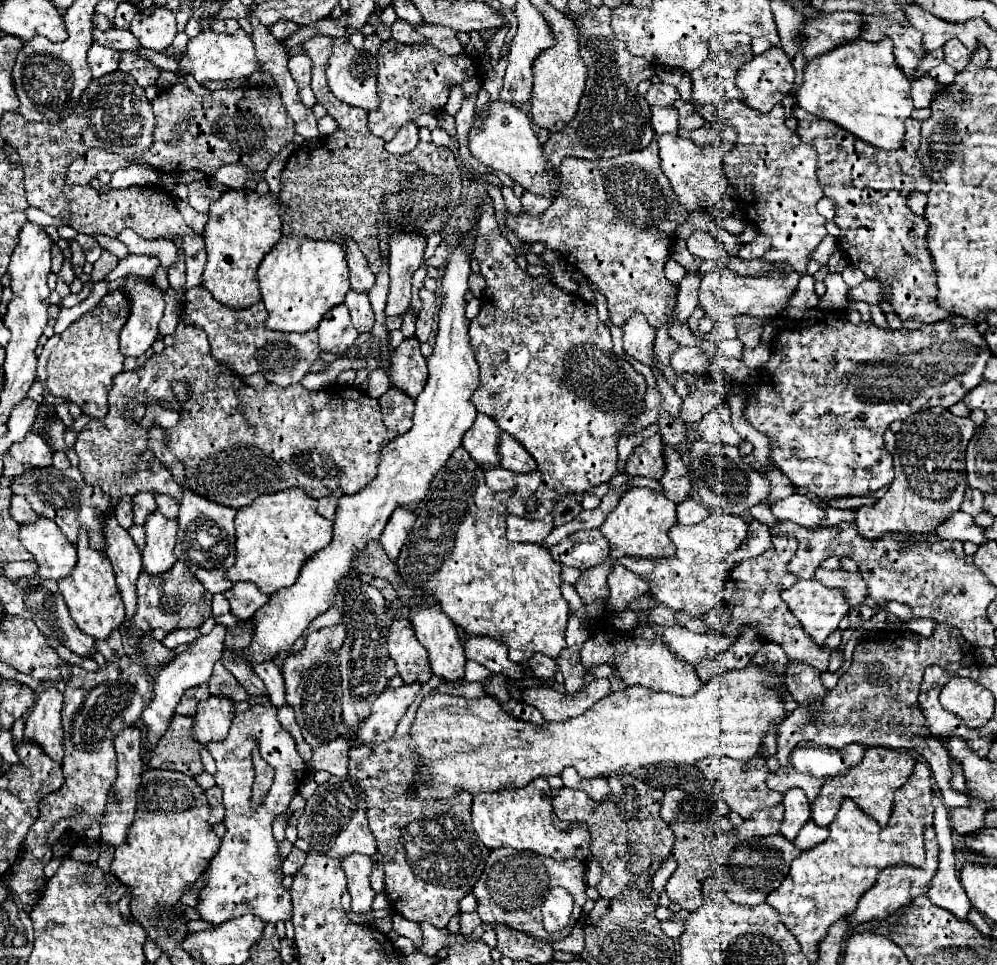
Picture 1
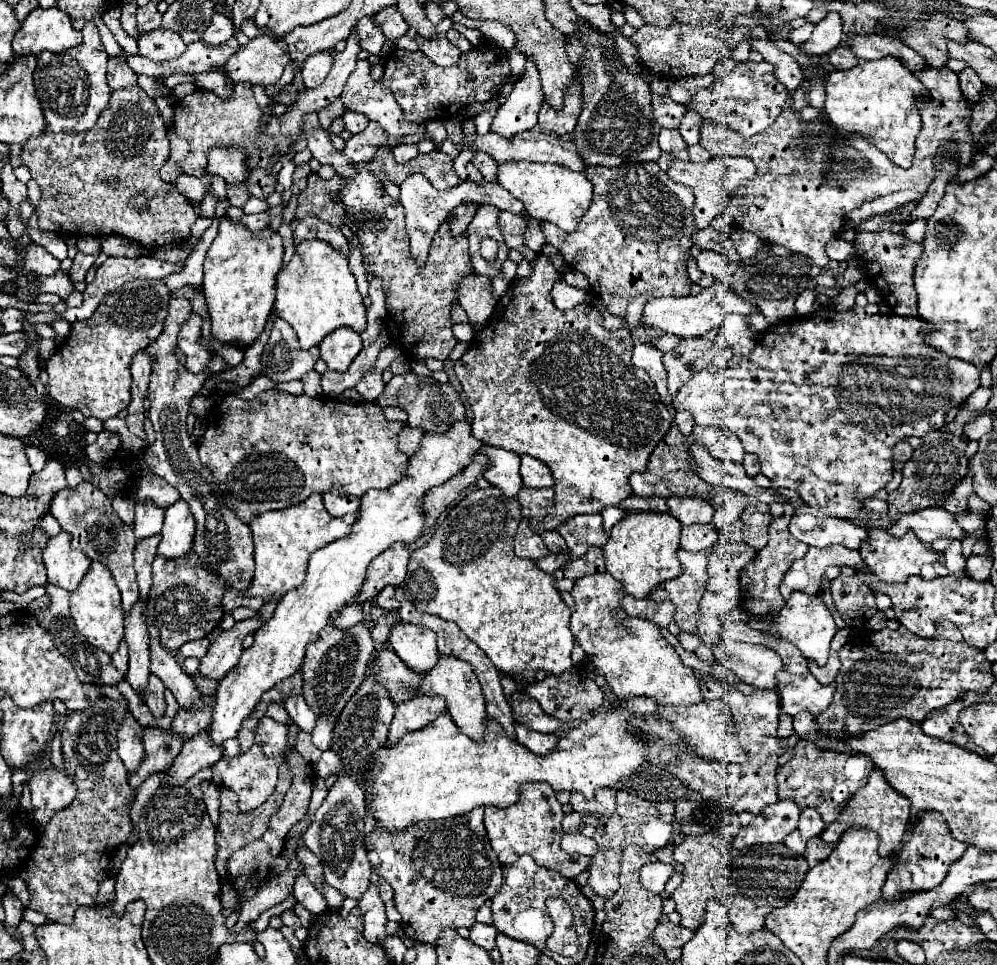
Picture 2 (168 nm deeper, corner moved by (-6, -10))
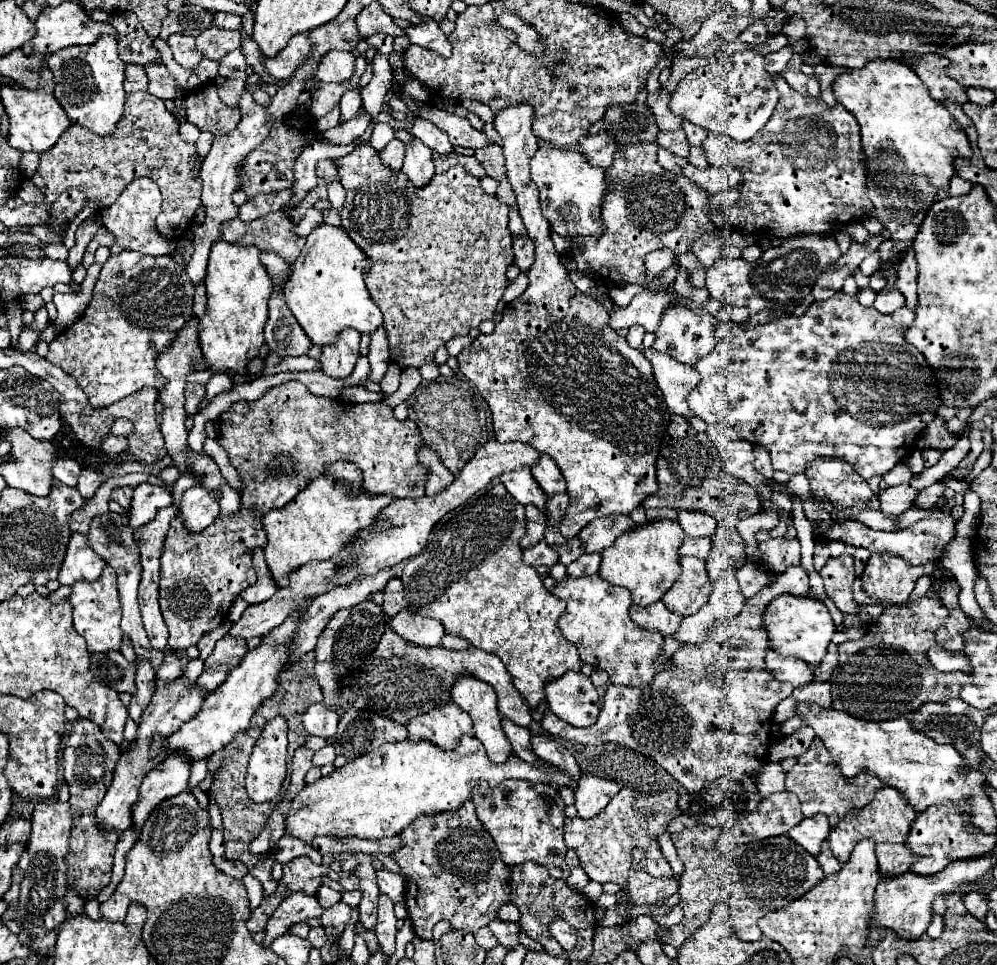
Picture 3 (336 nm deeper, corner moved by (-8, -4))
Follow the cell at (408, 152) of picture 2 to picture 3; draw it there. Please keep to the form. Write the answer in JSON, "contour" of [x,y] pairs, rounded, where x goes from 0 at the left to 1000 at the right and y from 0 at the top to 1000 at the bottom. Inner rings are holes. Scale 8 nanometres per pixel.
{"contour":[[[393,145],[383,158],[381,158],[381,164],[383,168],[387,168],[393,176],[401,176],[403,174],[403,168],[405,168],[405,158],[407,158],[407,151],[401,147],[401,145]]]}

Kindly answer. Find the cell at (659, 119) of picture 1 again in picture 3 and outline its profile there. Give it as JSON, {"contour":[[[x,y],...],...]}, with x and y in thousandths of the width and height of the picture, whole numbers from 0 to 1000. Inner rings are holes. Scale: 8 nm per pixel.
{"contour":[[[684,133],[676,135],[676,137],[662,137],[658,141],[658,147],[664,151],[664,153],[670,153],[672,158],[676,158],[678,162],[684,162],[684,164],[690,164],[690,155],[692,155],[692,149],[688,145],[688,139]]]}

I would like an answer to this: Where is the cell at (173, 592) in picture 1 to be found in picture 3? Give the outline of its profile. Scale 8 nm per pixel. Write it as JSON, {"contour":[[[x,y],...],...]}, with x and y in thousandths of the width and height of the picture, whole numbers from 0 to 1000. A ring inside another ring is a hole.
{"contour":[[[241,526],[239,535],[221,537],[205,551],[189,553],[179,537],[173,539],[164,570],[160,576],[160,630],[169,647],[169,667],[173,674],[187,674],[197,667],[205,655],[211,655],[229,640],[237,618],[257,603],[253,589],[253,570],[265,568],[267,551],[263,537]]]}

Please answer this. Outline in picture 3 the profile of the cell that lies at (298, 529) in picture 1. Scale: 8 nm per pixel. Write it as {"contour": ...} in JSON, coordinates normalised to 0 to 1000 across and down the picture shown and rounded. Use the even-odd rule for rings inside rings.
{"contour":[[[319,493],[301,510],[287,526],[273,528],[263,537],[269,562],[265,568],[267,584],[273,593],[277,607],[289,605],[289,595],[309,582],[329,580],[339,574],[349,558],[359,549],[369,545],[383,526],[387,526],[395,516],[393,514],[349,514],[343,506],[335,504],[335,497]]]}

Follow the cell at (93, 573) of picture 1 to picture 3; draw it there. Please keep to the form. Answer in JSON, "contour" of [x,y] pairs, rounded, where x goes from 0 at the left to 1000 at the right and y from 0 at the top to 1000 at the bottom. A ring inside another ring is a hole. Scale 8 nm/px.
{"contour":[[[106,584],[98,601],[74,605],[72,616],[70,616],[70,626],[72,626],[74,651],[82,661],[86,661],[90,676],[120,674],[120,669],[122,669],[122,653],[120,653],[122,632],[120,632],[120,622],[118,622],[118,603],[114,597],[114,589],[110,589]]]}

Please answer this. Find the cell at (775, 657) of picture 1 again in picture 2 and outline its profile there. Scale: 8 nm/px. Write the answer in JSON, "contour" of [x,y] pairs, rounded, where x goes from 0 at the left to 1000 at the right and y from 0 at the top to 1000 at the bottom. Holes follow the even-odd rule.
{"contour":[[[782,698],[782,725],[784,738],[790,742],[798,742],[804,736],[810,736],[814,742],[824,740],[837,719],[837,709],[824,711],[816,705],[814,698],[796,701],[796,698]]]}

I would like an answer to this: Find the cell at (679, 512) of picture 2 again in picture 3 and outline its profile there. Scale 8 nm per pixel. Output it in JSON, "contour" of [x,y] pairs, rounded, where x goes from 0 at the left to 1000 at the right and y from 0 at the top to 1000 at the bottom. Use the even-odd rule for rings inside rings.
{"contour":[[[680,531],[680,543],[686,547],[688,555],[716,555],[718,539],[706,531]]]}

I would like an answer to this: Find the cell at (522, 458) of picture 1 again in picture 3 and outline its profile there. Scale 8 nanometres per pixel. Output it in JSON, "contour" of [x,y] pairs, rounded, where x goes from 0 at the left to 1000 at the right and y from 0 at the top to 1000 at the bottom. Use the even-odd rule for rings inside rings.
{"contour":[[[544,470],[540,481],[534,485],[534,493],[542,502],[542,506],[548,510],[548,514],[554,514],[558,510],[568,510],[568,499],[564,489],[560,487],[558,479],[548,470]]]}

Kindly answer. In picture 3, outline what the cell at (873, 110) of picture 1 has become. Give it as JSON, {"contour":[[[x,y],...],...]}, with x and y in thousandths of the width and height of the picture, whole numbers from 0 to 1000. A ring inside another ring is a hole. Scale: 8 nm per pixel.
{"contour":[[[881,60],[871,64],[867,70],[849,73],[835,85],[835,95],[841,108],[855,116],[863,128],[865,153],[871,172],[871,203],[879,216],[879,226],[895,240],[899,261],[907,261],[915,253],[927,228],[927,222],[935,211],[937,201],[943,195],[949,195],[953,184],[957,182],[955,166],[959,162],[973,164],[971,143],[963,128],[951,118],[951,114],[941,108],[941,104],[933,102],[929,89],[923,85],[919,75],[903,62]]]}

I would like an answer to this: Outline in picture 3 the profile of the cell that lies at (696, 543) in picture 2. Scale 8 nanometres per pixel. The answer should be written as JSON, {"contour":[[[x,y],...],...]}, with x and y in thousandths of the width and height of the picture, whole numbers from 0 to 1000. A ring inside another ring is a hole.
{"contour":[[[708,555],[702,558],[688,558],[680,570],[682,576],[698,576],[698,578],[708,578],[712,574],[714,560],[708,560]]]}

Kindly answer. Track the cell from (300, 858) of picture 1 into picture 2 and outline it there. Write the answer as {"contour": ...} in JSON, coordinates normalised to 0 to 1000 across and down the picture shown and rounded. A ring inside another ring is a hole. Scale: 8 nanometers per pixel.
{"contour":[[[303,906],[303,908],[297,910],[295,933],[297,933],[297,937],[305,939],[313,947],[323,947],[323,945],[329,943],[325,928],[315,920],[315,916],[311,916],[311,912],[307,910],[307,906]]]}

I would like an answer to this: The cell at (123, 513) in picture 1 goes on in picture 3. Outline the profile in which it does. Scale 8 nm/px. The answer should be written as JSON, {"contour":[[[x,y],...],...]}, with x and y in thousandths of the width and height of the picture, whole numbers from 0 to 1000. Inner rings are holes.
{"contour":[[[124,504],[124,506],[114,506],[112,508],[112,518],[116,518],[122,526],[130,526],[130,522],[132,522],[132,512],[134,512],[134,506],[130,506],[130,504]]]}

